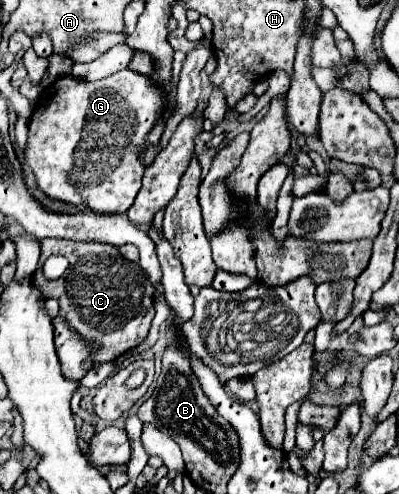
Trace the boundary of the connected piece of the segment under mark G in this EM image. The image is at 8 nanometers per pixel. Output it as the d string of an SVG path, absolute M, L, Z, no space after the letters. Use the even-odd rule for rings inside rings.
M122 69L100 81L82 81L72 75L58 77L38 97L28 125L26 161L36 175L36 183L46 195L66 203L86 205L96 213L128 211L140 191L140 179L146 169L138 157L138 145L152 131L152 123L160 119L164 103L168 103L168 95L152 79L130 69Z

